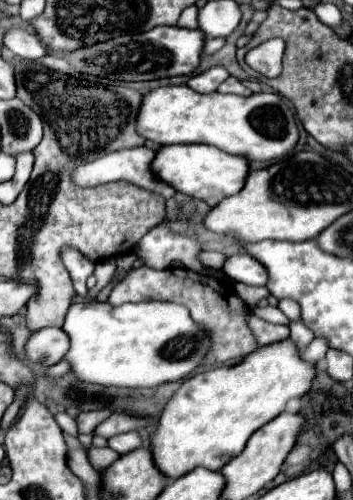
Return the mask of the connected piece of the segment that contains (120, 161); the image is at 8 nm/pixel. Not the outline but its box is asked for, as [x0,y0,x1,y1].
[72,146,174,200]

